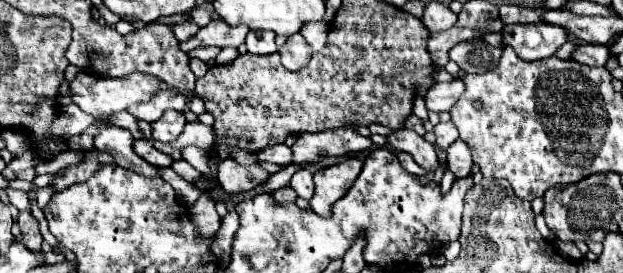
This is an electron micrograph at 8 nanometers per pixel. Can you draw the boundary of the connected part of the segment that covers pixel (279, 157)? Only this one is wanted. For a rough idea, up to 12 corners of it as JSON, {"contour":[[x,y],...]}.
{"contour":[[285,144],[269,146],[257,154],[261,162],[281,166],[293,164],[291,148]]}

